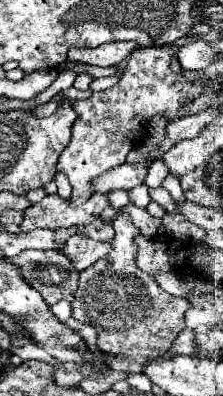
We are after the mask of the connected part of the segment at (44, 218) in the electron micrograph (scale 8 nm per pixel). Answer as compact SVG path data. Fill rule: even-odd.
M95 193L95 195L93 195L93 199L89 199L89 201L87 201L87 203L83 203L81 207L69 207L69 203L67 203L65 199L61 199L59 195L47 195L47 197L45 197L43 201L39 201L37 205L31 205L29 209L25 209L25 219L23 219L23 223L21 223L21 229L23 229L23 231L33 231L33 229L61 229L61 227L91 225L95 219L99 219L99 217L101 217L103 209L111 207L111 203L109 203L107 195L109 195L109 193Z

